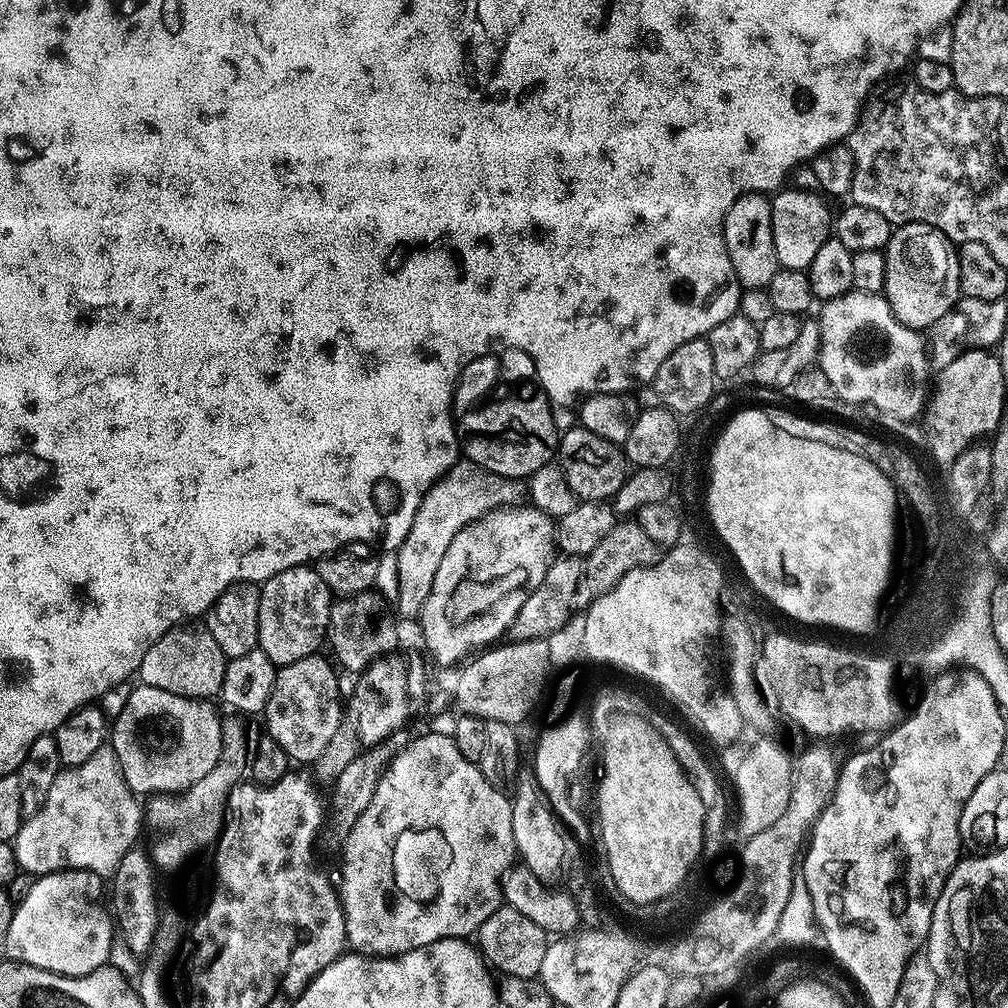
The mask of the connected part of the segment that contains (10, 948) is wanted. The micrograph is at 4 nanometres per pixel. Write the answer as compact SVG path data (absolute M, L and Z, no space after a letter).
M65 868L62 872L50 872L37 878L34 886L30 886L30 894L13 907L10 930L6 930L2 948L8 955L5 957L14 964L29 964L63 976L88 976L109 963L108 955L114 941L112 932L114 920L106 907L105 881L93 872Z

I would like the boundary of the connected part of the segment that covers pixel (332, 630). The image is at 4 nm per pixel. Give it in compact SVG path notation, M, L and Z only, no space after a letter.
M372 590L333 601L325 641L333 652L333 659L338 664L340 662L339 667L342 670L344 668L353 674L359 674L367 671L369 665L375 661L393 653L391 651L400 642L400 630L395 615L384 608L388 609L383 596Z

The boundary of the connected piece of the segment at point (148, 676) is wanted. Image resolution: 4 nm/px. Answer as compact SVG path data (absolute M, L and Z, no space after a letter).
M174 627L166 634L162 634L158 642L149 646L146 658L142 658L140 663L139 683L146 688L166 690L170 694L178 694L191 700L219 697L226 658L218 642L214 642L214 638L208 633L207 627L188 627Z

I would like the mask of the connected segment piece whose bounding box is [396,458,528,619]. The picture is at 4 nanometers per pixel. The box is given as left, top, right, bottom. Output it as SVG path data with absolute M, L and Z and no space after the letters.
M464 458L457 461L424 496L415 512L414 522L403 544L398 548L398 586L399 598L396 603L397 615L403 619L415 619L420 608L425 604L427 594L434 582L438 566L446 549L453 542L454 536L466 525L480 520L488 511L504 505L520 506L527 501L528 486L525 479L507 479L505 476L485 472L471 460Z

